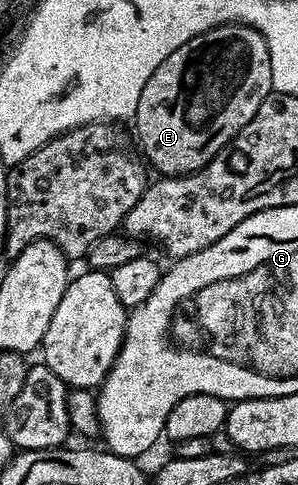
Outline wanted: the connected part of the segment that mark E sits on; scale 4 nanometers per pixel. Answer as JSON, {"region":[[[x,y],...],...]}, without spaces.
{"region":[[[228,24],[214,26],[212,30],[206,30],[203,34],[193,36],[188,42],[181,44],[181,48],[177,48],[173,52],[173,56],[161,60],[161,64],[155,69],[153,76],[149,76],[145,88],[141,88],[141,100],[137,100],[137,112],[133,119],[133,125],[135,125],[136,132],[139,133],[139,146],[143,149],[142,157],[145,159],[146,165],[152,171],[155,169],[156,175],[168,178],[179,178],[182,174],[195,173],[205,164],[209,164],[209,160],[213,160],[213,156],[217,156],[217,152],[221,152],[221,148],[225,148],[225,144],[232,142],[237,136],[237,132],[241,132],[241,128],[245,128],[245,124],[249,124],[249,120],[253,120],[253,116],[257,116],[257,108],[261,108],[261,104],[270,93],[272,93],[271,61],[269,60],[267,42],[261,36],[261,32],[257,32],[252,26]]]}

